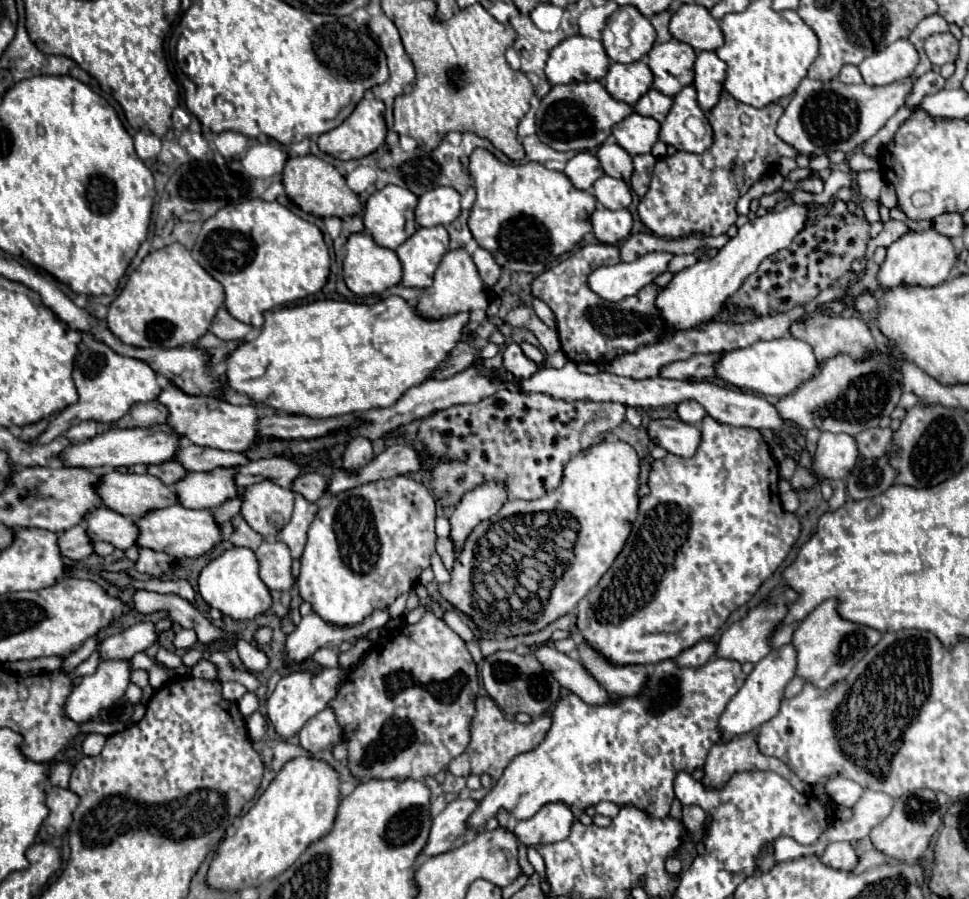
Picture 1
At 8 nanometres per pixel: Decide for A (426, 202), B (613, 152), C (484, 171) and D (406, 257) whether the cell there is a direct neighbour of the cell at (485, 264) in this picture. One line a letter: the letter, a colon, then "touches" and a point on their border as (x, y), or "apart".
A: apart
B: apart
C: touches (493, 256)
D: apart

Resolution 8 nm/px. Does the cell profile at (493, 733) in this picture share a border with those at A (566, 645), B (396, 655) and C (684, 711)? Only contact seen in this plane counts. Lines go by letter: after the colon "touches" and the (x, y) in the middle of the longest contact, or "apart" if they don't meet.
A: apart
B: touches (468, 733)
C: touches (529, 751)

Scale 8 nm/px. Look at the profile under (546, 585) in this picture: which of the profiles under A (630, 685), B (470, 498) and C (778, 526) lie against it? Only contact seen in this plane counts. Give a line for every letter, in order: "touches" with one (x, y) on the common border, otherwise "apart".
A: apart
B: touches (480, 522)
C: touches (615, 557)

